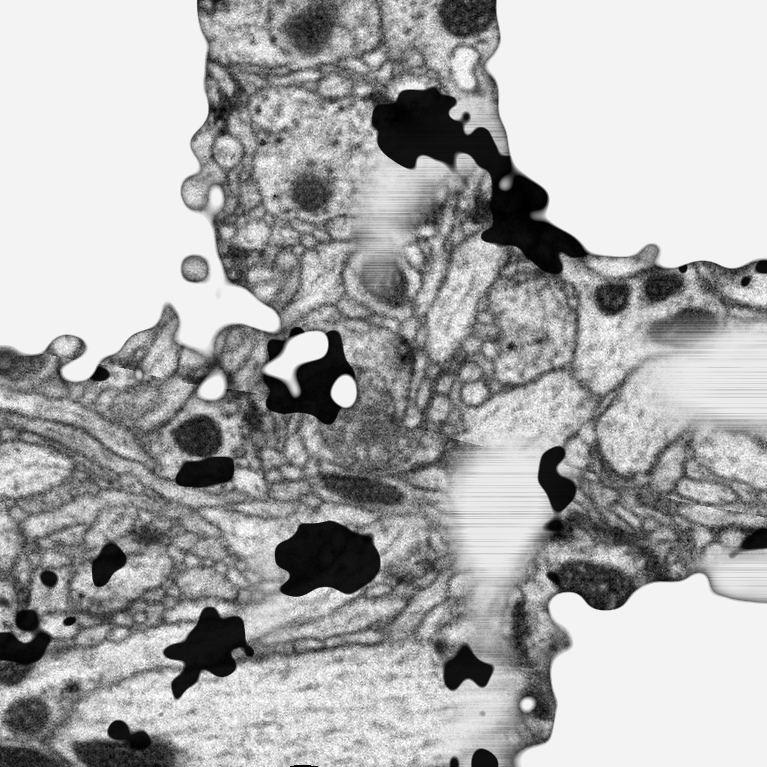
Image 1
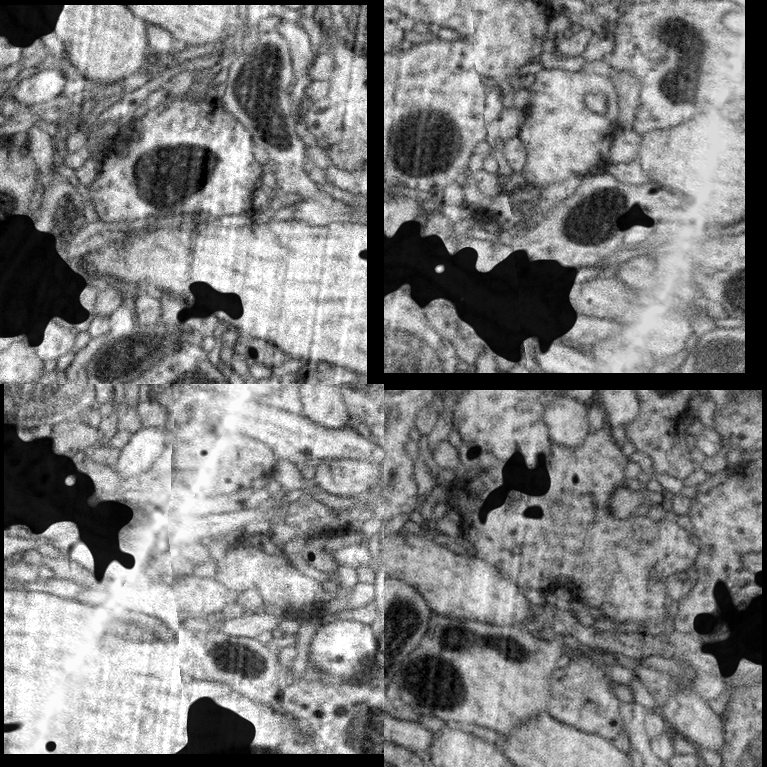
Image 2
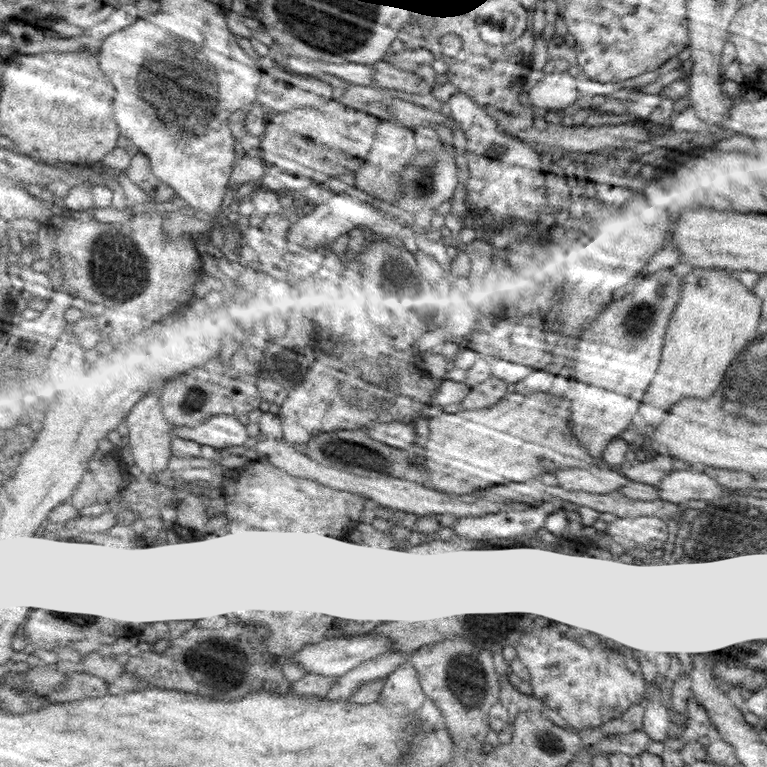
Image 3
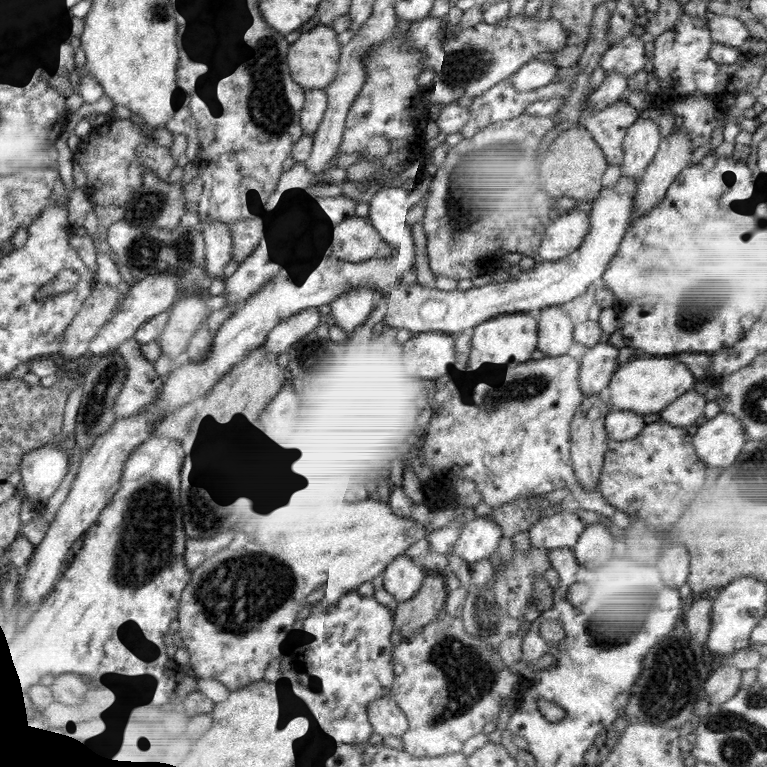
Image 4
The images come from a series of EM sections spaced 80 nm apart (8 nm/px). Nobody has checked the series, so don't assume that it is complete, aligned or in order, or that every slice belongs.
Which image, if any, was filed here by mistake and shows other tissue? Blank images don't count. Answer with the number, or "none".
4

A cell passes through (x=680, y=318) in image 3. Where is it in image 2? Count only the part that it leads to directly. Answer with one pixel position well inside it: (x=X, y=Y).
(x=106, y=43)

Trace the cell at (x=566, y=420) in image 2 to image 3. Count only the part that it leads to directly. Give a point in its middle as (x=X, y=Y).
(x=556, y=91)

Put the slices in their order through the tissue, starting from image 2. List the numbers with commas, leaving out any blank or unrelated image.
2, 1, 3

